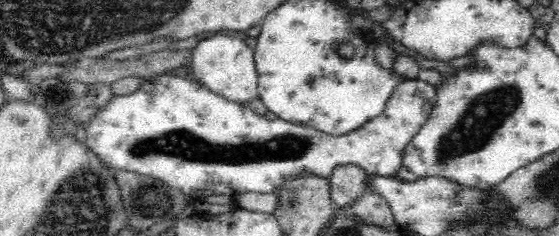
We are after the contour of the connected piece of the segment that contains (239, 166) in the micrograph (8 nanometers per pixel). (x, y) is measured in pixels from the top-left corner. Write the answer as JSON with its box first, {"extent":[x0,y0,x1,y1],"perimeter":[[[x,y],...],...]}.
{"extent":[85,74,436,199],"perimeter":[[[184,74],[183,77],[148,76],[138,91],[114,97],[104,109],[94,114],[85,129],[85,144],[108,167],[162,179],[166,185],[182,190],[188,199],[210,195],[228,195],[234,199],[242,193],[275,192],[282,182],[304,173],[329,179],[338,167],[344,165],[359,166],[371,177],[395,176],[403,167],[402,157],[406,145],[426,123],[436,101],[434,85],[426,81],[404,79],[396,85],[384,112],[378,117],[350,133],[335,136],[278,117],[270,121],[248,106],[244,107],[244,104],[212,93],[196,80],[184,77]]]}

